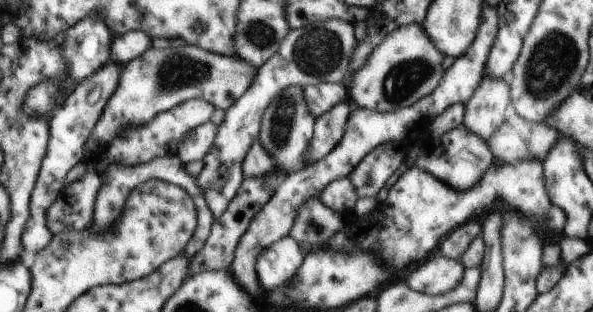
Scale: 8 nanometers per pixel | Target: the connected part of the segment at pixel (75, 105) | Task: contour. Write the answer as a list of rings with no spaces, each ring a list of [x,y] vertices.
[[[108,60],[84,84],[80,84],[78,90],[74,90],[74,96],[68,96],[66,102],[60,108],[54,110],[52,120],[50,120],[48,152],[46,152],[46,158],[42,160],[42,170],[38,172],[40,176],[38,176],[34,184],[32,194],[30,194],[30,203],[28,204],[30,218],[28,218],[24,233],[22,234],[22,244],[26,248],[26,255],[22,258],[23,261],[32,262],[32,252],[42,250],[50,242],[52,234],[50,234],[50,230],[46,226],[46,212],[52,206],[52,202],[60,196],[68,170],[76,162],[80,162],[80,158],[84,158],[82,156],[84,154],[84,144],[93,135],[93,129],[97,127],[98,120],[101,120],[106,102],[110,100],[110,96],[118,88],[118,78],[120,78],[122,68],[123,66],[120,66],[120,64]]]

